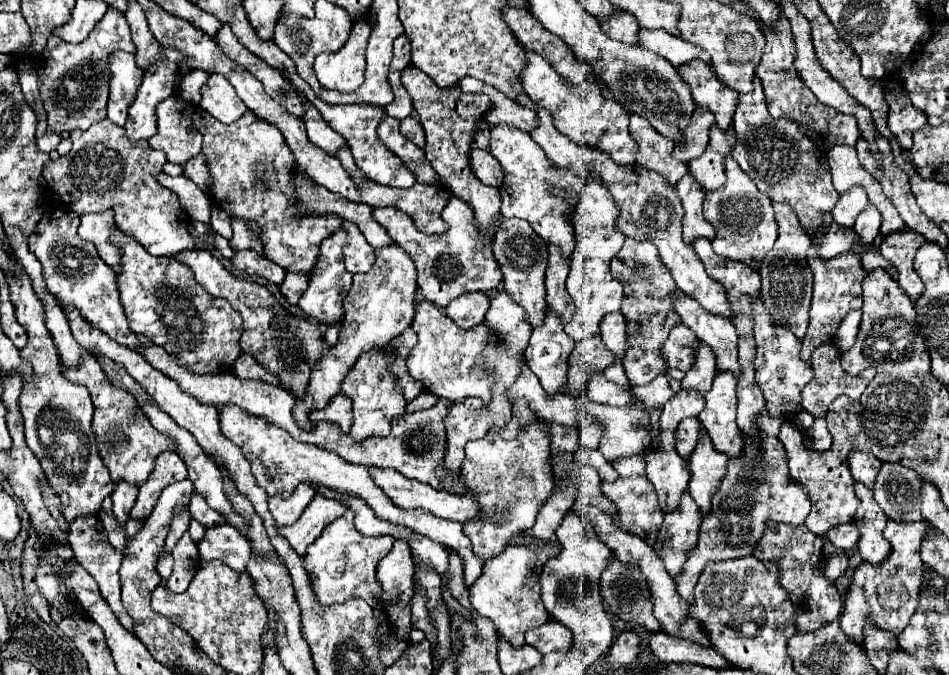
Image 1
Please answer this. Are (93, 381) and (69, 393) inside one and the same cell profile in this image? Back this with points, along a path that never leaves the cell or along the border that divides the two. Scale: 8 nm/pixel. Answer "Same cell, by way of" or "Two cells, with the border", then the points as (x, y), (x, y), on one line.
Two cells, with the border (62, 367), (63, 374), (73, 384), (84, 386), (84, 389), (87, 389), (90, 394), (95, 407), (92, 427), (93, 432), (95, 432), (96, 441)

